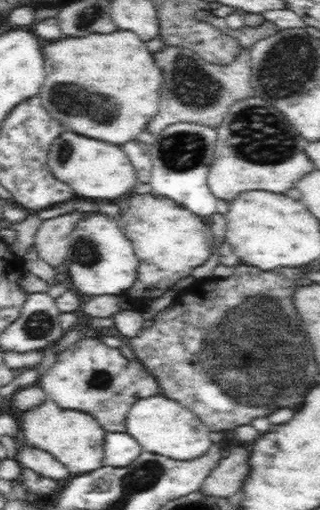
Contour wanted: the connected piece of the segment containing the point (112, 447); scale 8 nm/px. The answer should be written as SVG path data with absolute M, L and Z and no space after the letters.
M105 433L104 465L118 470L131 466L143 453L143 448L126 433Z

